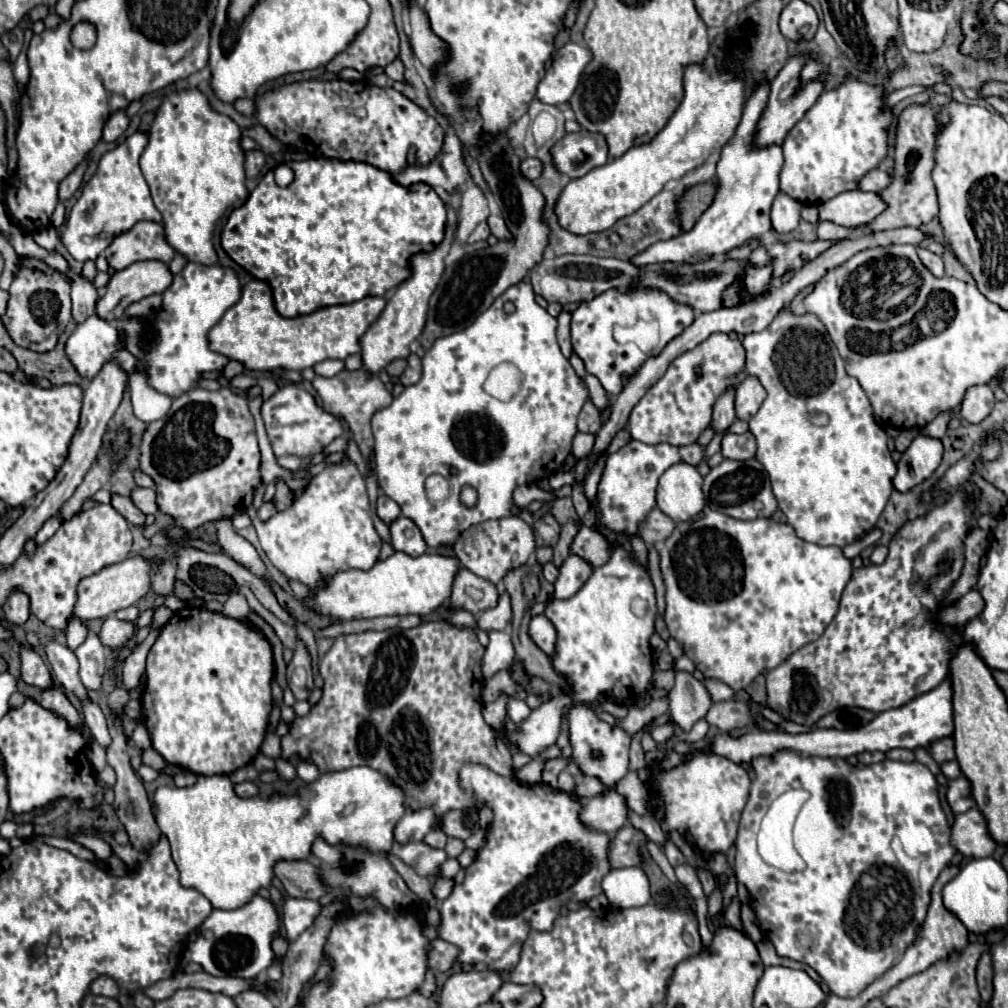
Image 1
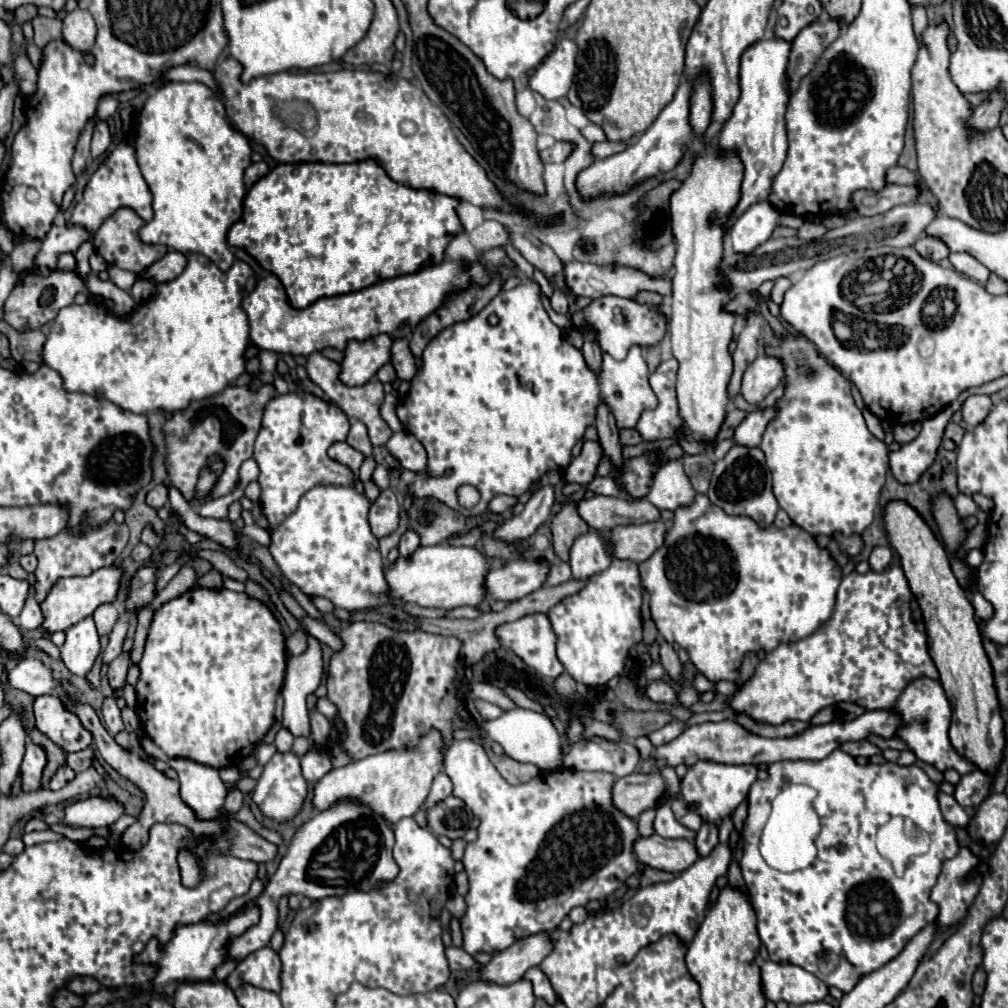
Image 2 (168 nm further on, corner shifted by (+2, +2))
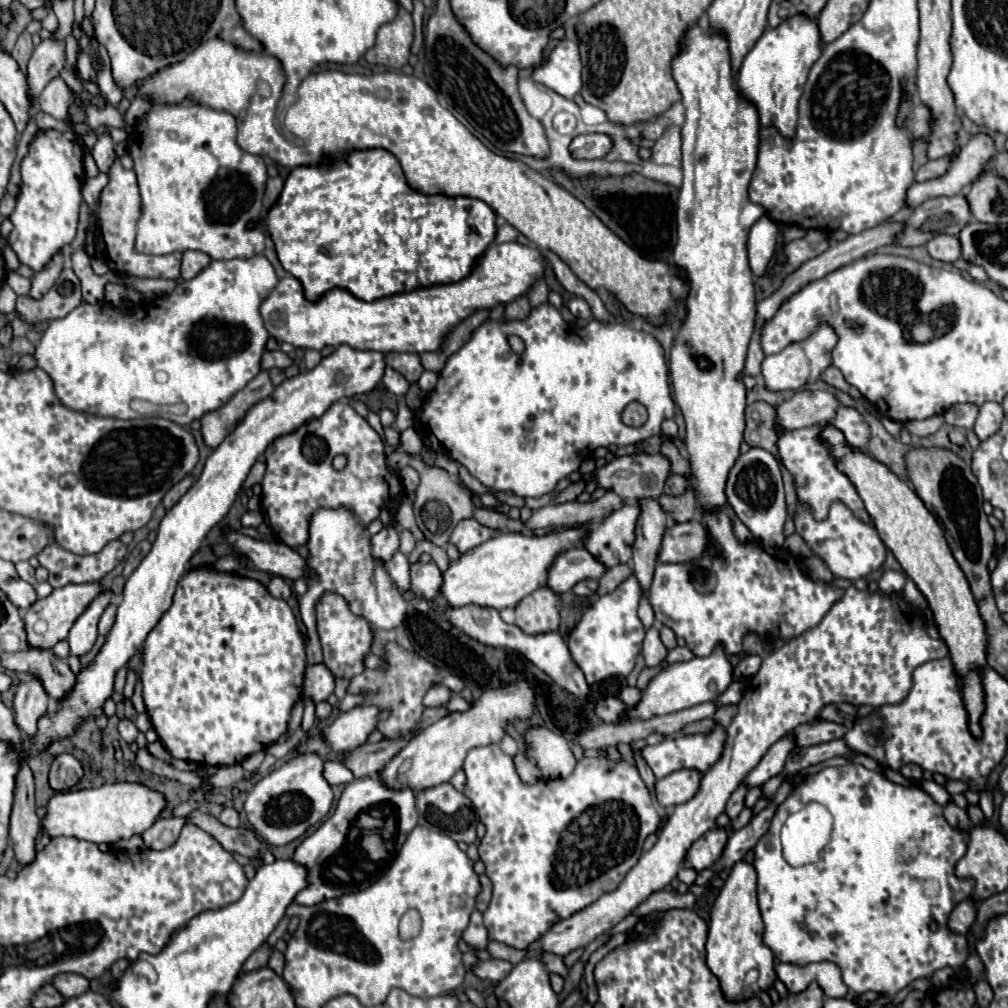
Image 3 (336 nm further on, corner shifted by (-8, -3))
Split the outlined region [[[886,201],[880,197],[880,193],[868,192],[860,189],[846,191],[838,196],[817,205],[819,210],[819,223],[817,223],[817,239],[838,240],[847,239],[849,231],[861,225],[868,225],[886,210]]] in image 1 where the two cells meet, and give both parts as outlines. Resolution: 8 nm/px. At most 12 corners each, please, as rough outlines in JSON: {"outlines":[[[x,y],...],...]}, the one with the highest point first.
{"outlines":[[[846,191],[817,205],[819,221],[846,229],[886,210],[880,193]],[[817,223],[817,239],[841,241],[849,229],[838,224]]]}

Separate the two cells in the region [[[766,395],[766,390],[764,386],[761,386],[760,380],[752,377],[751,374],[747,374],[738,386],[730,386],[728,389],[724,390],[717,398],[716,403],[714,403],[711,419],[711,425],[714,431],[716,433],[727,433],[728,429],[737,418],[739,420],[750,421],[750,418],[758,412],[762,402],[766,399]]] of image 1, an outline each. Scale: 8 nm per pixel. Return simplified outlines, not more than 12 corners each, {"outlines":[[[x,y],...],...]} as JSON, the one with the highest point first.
{"outlines":[[[758,378],[735,386],[739,420],[750,421],[766,399]],[[735,387],[714,403],[711,425],[727,433],[736,419]]]}

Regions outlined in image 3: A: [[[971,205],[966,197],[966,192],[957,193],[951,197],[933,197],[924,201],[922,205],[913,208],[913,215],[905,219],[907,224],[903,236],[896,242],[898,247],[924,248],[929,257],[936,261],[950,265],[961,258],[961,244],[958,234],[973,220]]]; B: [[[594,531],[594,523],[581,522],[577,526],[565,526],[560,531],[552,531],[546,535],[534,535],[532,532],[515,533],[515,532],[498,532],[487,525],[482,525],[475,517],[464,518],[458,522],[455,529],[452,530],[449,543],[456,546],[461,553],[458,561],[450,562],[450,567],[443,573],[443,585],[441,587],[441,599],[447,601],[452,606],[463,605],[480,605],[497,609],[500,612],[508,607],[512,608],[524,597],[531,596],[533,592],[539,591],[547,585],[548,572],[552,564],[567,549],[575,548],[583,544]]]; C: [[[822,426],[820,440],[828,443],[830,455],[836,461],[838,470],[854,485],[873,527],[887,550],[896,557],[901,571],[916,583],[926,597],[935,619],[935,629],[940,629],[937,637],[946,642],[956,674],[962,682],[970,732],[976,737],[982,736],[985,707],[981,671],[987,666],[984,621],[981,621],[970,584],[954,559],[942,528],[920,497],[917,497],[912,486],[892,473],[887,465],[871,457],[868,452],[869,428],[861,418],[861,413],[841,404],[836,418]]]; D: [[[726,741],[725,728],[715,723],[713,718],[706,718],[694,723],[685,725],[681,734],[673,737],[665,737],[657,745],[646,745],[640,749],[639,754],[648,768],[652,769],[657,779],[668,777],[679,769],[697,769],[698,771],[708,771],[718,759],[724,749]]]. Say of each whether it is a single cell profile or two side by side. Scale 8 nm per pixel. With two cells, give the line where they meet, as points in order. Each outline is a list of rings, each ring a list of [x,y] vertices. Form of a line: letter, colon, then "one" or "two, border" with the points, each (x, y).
A: two, border (956, 236), (954, 234), (938, 233), (923, 247)
B: two, border (498, 534), (479, 545), (461, 554)
C: two, border (828, 423), (833, 424), (851, 446), (867, 452)
D: two, border (717, 726), (707, 733), (681, 734)

